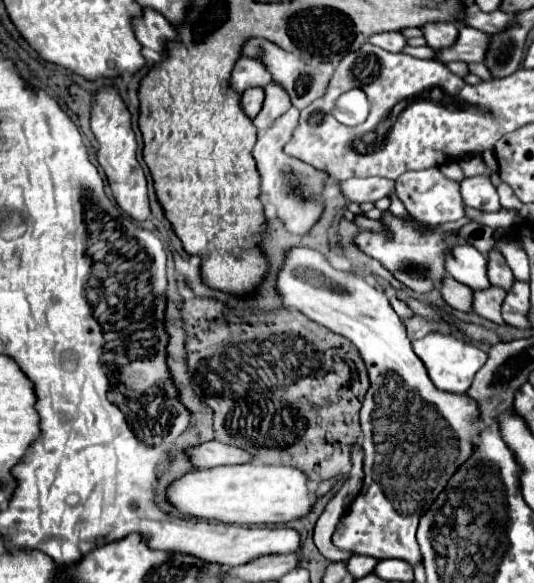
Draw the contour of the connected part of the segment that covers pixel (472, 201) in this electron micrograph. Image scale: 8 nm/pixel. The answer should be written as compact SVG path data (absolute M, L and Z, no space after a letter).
M476 175L462 181L462 199L466 205L480 211L500 211L496 187L490 181L490 175Z

